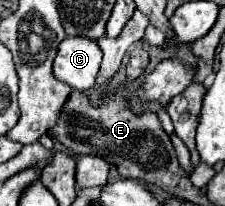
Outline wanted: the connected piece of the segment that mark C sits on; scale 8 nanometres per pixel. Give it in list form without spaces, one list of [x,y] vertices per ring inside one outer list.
[[[66,37],[54,59],[54,77],[68,83],[72,89],[88,91],[96,83],[102,51],[96,39]]]

